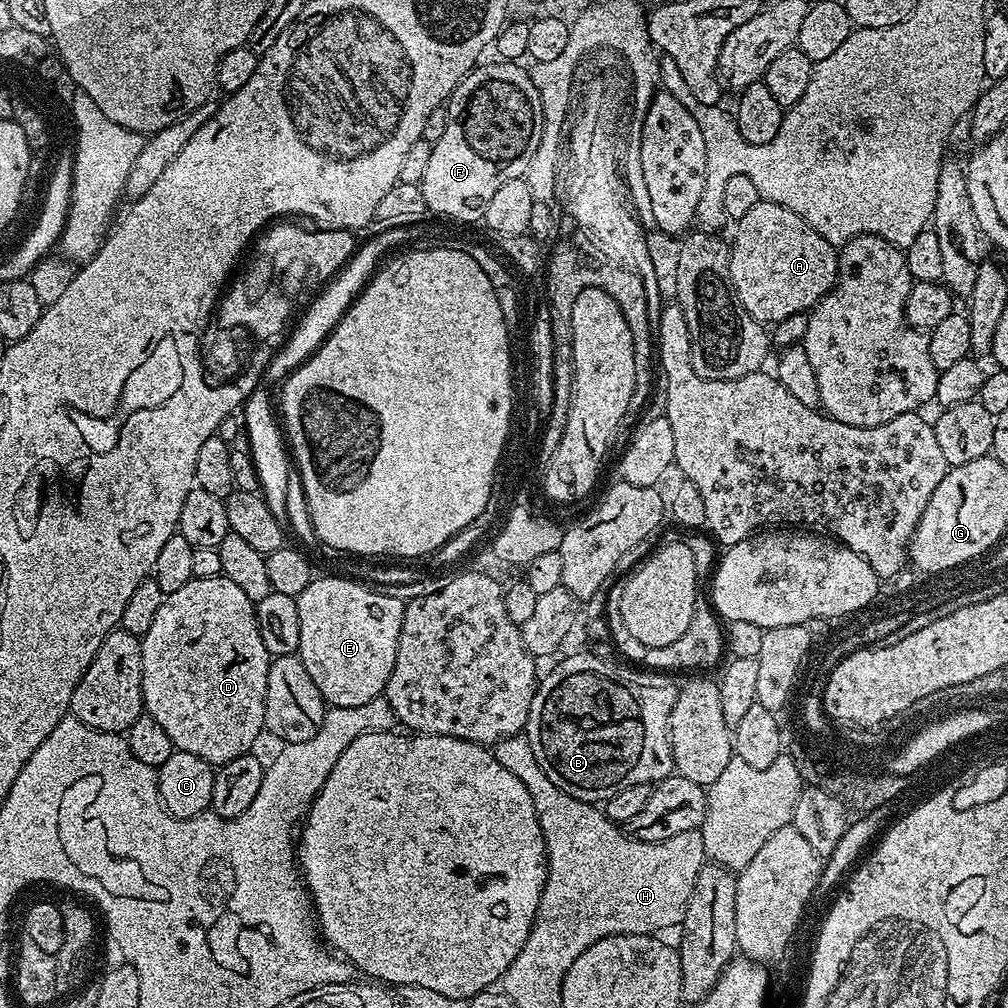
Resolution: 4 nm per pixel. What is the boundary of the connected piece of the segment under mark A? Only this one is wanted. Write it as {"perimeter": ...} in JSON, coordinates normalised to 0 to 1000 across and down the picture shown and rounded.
{"perimeter":[[[753,197],[729,222],[726,243],[723,241],[720,246],[720,277],[731,303],[747,317],[773,319],[786,312],[797,311],[825,285],[830,251],[788,208]]]}

